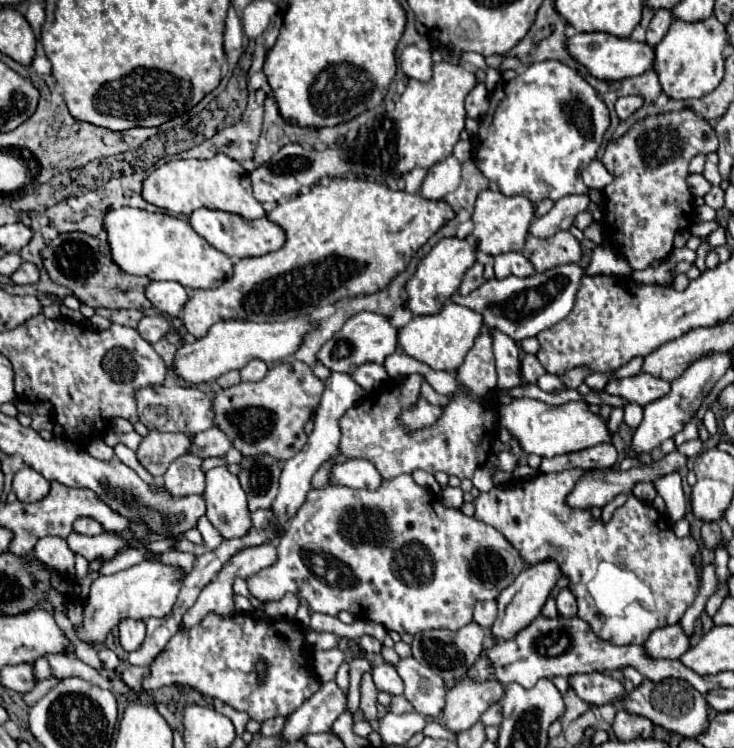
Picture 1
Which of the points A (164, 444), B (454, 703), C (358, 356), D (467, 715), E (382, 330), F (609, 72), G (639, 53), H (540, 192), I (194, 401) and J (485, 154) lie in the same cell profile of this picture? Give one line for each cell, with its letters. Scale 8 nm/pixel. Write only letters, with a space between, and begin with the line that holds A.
A
B D
C E
F G
H J
I

